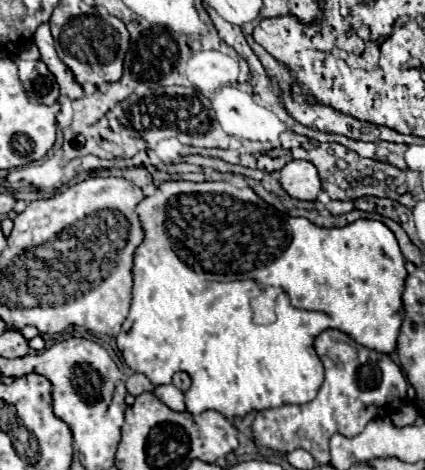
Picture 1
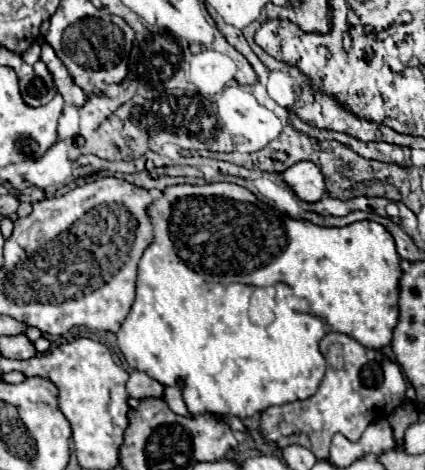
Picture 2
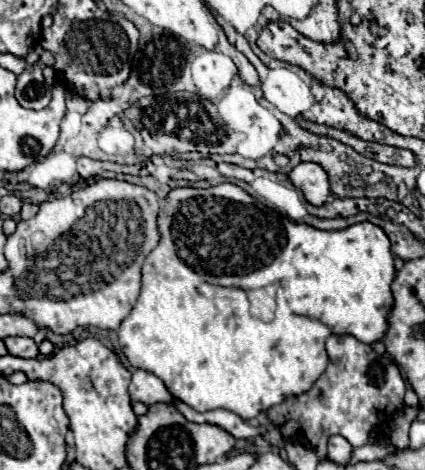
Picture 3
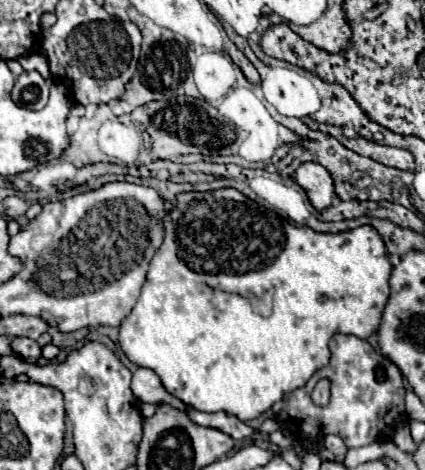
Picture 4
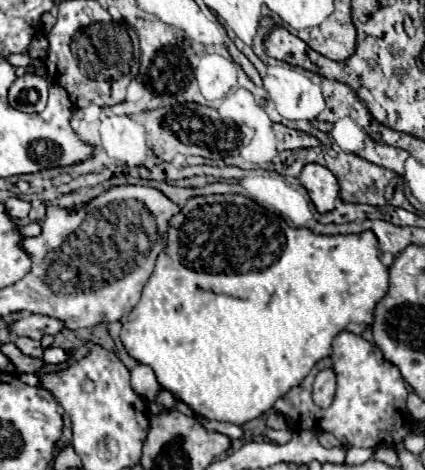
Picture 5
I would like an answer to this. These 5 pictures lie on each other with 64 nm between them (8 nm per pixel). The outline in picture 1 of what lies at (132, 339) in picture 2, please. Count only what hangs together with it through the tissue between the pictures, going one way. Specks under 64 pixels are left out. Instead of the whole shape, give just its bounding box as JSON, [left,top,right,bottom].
[116,180,408,418]

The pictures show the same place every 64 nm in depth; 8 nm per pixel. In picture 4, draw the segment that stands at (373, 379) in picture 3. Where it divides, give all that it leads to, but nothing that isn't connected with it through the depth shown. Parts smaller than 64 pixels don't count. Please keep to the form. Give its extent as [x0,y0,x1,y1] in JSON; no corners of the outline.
[272,334,406,448]

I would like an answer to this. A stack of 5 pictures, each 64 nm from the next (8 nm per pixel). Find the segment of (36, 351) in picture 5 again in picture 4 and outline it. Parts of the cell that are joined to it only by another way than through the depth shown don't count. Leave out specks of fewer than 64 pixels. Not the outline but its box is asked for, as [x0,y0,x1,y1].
[10,338,40,360]

